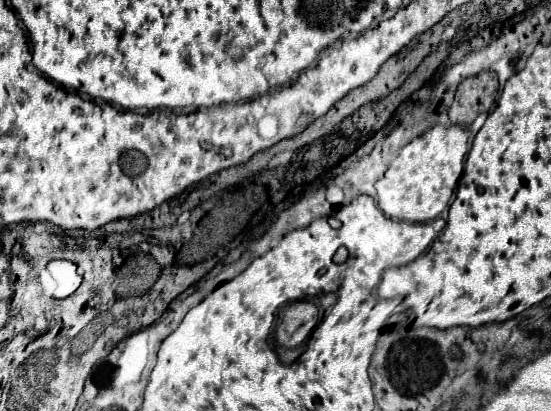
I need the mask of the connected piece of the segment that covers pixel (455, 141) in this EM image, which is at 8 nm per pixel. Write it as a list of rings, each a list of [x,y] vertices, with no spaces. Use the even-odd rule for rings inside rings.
[[[434,126],[422,136],[406,144],[384,178],[376,182],[376,200],[382,212],[394,220],[430,222],[448,208],[452,194],[458,188],[464,172],[464,162],[470,152],[472,132],[464,126]]]

